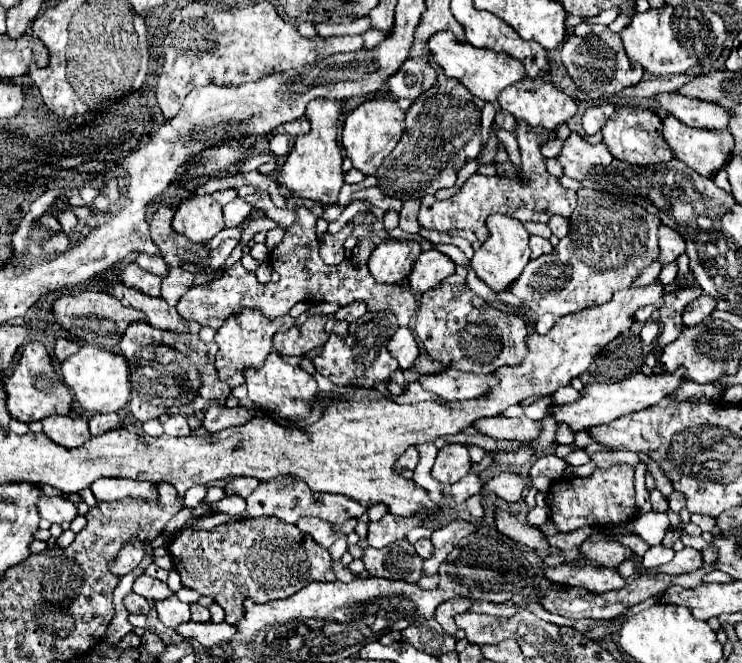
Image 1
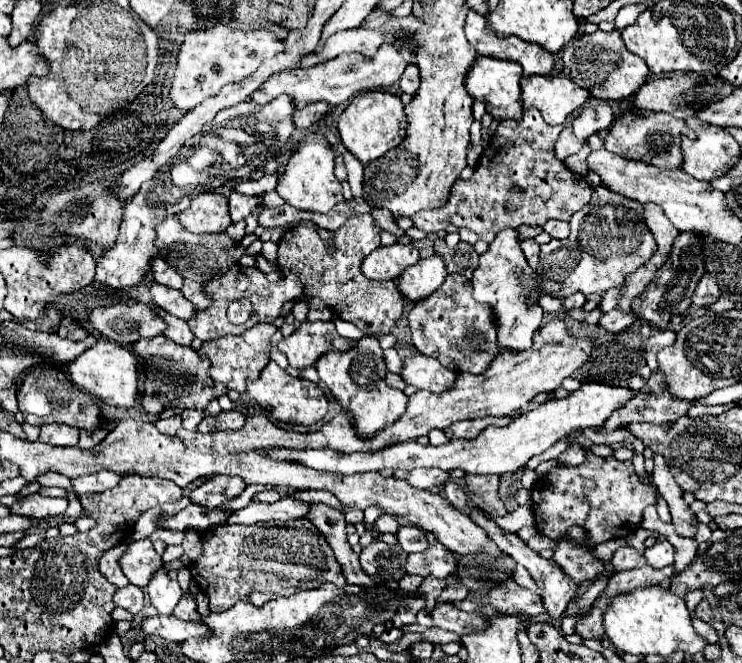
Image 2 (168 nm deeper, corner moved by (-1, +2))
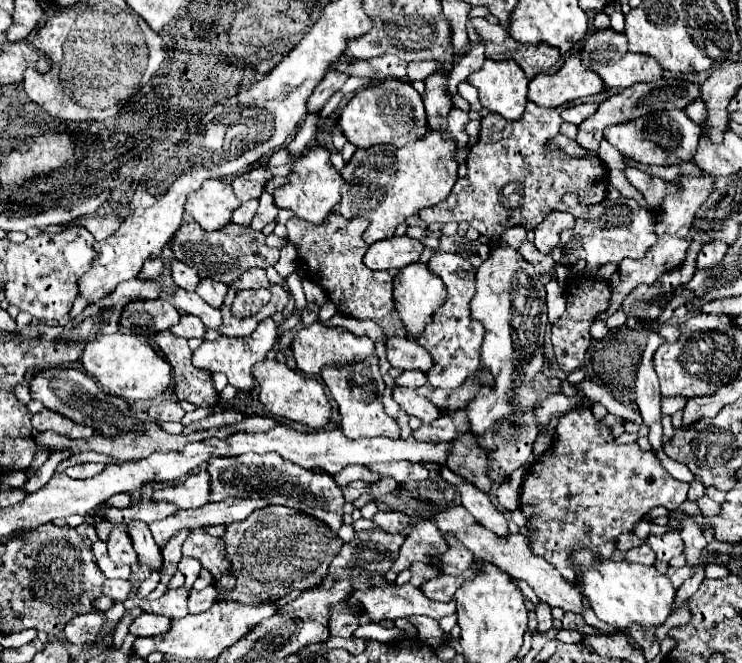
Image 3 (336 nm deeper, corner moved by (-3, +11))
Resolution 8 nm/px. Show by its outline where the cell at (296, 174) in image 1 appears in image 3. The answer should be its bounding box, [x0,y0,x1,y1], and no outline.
[274,147,342,223]

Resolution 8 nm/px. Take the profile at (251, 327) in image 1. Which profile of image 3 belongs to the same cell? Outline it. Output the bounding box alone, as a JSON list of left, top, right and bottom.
[192,317,276,391]

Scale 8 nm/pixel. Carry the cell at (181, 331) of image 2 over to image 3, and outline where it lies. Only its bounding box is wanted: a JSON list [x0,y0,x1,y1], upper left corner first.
[170,313,206,339]

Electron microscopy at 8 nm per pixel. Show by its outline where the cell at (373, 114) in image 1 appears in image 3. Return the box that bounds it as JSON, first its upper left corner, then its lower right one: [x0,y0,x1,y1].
[338,79,426,149]

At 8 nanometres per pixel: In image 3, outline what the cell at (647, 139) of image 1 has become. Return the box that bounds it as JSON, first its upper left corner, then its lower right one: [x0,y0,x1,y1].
[606,109,700,165]

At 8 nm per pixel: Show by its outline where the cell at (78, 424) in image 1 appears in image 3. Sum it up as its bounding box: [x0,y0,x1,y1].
[32,409,74,435]

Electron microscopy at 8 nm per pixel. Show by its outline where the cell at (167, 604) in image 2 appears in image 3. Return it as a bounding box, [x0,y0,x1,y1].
[130,521,162,571]

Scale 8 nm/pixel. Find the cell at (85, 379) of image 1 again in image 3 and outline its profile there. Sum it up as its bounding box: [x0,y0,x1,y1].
[80,333,172,403]

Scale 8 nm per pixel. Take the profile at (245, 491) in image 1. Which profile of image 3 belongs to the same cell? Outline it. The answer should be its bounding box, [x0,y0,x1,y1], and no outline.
[150,469,212,509]

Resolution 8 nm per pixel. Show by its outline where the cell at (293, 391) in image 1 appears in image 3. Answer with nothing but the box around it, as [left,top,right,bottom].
[252,359,332,429]

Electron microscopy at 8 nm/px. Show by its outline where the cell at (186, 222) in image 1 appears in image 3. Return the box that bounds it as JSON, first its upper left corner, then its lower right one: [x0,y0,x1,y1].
[186,179,240,231]

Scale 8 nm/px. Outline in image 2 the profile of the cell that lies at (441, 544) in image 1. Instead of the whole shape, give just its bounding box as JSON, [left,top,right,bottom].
[406,532,461,578]

